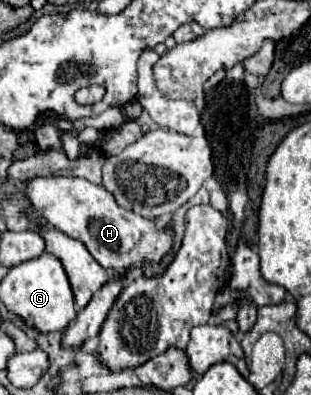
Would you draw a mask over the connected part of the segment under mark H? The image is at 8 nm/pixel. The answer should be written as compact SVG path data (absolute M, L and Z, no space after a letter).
M37 177L29 181L27 197L47 223L67 233L69 237L83 241L95 261L111 271L115 279L125 279L135 269L145 269L149 263L161 263L165 253L169 253L173 247L175 231L171 225L157 227L155 219L147 219L129 209L123 209L117 205L113 193L109 193L103 185L89 183L87 179Z

